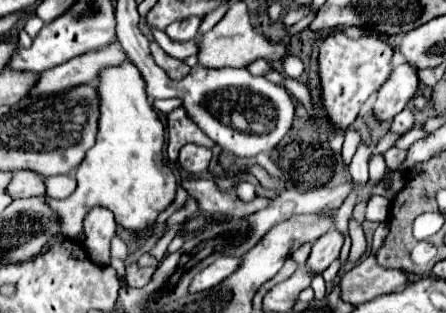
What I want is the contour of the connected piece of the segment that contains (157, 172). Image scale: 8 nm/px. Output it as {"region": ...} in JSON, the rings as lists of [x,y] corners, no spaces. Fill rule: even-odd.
{"region":[[[126,60],[118,68],[106,68],[100,74],[98,88],[102,100],[98,138],[76,170],[78,188],[66,200],[48,198],[48,204],[52,204],[52,210],[62,220],[62,234],[66,238],[82,232],[84,216],[96,206],[108,208],[122,228],[140,230],[154,224],[158,214],[176,198],[176,178],[162,156],[164,126],[148,102],[144,80],[136,66]]]}

